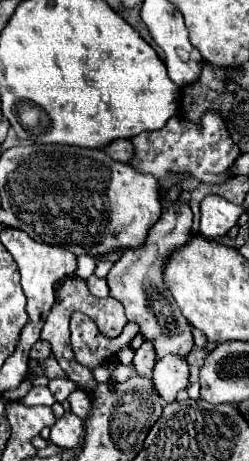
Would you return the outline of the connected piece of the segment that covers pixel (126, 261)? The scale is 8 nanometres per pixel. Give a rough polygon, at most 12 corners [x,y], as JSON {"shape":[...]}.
{"shape":[[171,203],[141,247],[107,275],[157,361],[193,351],[189,321],[163,287],[163,263],[191,235]]}

